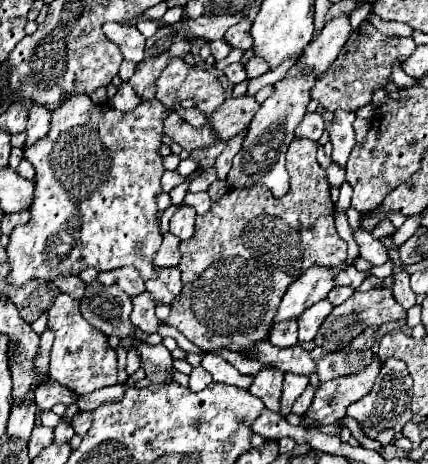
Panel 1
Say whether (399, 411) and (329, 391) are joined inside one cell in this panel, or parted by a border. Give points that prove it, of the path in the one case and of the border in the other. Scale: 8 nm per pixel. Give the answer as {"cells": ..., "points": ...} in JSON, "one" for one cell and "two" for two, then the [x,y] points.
{"cells":"two","points":[[346,415],[347,408],[351,404],[369,395],[369,392],[374,388],[376,377],[379,375],[382,365]]}

